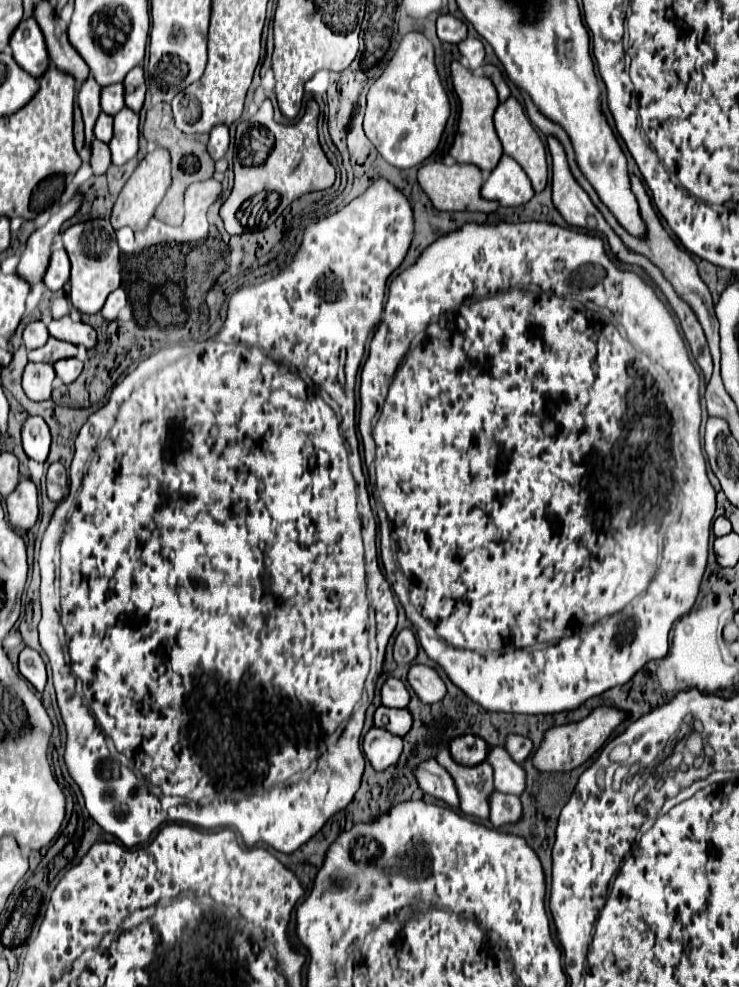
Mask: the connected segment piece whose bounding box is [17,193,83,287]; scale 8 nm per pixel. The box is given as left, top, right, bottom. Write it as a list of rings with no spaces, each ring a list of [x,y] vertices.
[[[73,193],[73,197],[61,205],[61,209],[57,213],[51,215],[51,219],[45,223],[45,227],[37,229],[21,257],[19,257],[19,265],[17,265],[17,275],[21,279],[25,279],[31,287],[37,285],[37,283],[43,283],[43,275],[47,271],[47,263],[51,259],[51,245],[53,245],[53,239],[61,233],[61,227],[65,221],[69,221],[79,209],[81,209],[81,203],[83,203],[83,195],[81,193]]]

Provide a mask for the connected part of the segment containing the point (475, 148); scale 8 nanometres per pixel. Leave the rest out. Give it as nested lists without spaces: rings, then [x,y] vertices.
[[[459,61],[451,63],[451,77],[453,77],[455,93],[459,95],[459,101],[461,101],[461,115],[459,115],[457,135],[455,135],[453,147],[449,149],[449,155],[457,159],[457,163],[475,163],[485,175],[489,175],[497,167],[503,155],[503,147],[493,127],[493,113],[499,105],[495,85],[487,77],[475,77]]]

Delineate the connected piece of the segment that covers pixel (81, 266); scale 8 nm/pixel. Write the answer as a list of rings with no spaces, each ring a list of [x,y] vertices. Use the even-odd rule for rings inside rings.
[[[91,219],[71,225],[63,231],[65,251],[71,259],[71,303],[81,313],[99,313],[109,297],[121,285],[121,261],[119,247],[115,243],[115,229],[105,219]]]

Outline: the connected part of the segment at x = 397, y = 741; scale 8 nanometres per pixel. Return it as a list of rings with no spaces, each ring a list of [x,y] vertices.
[[[377,727],[369,729],[363,737],[363,753],[375,771],[385,771],[387,767],[395,765],[401,755],[401,749],[401,737]]]

